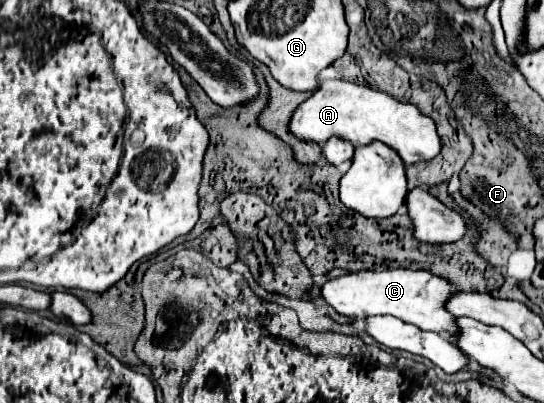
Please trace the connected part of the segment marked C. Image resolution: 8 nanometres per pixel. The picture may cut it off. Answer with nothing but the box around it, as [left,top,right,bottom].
[319,268,457,334]

